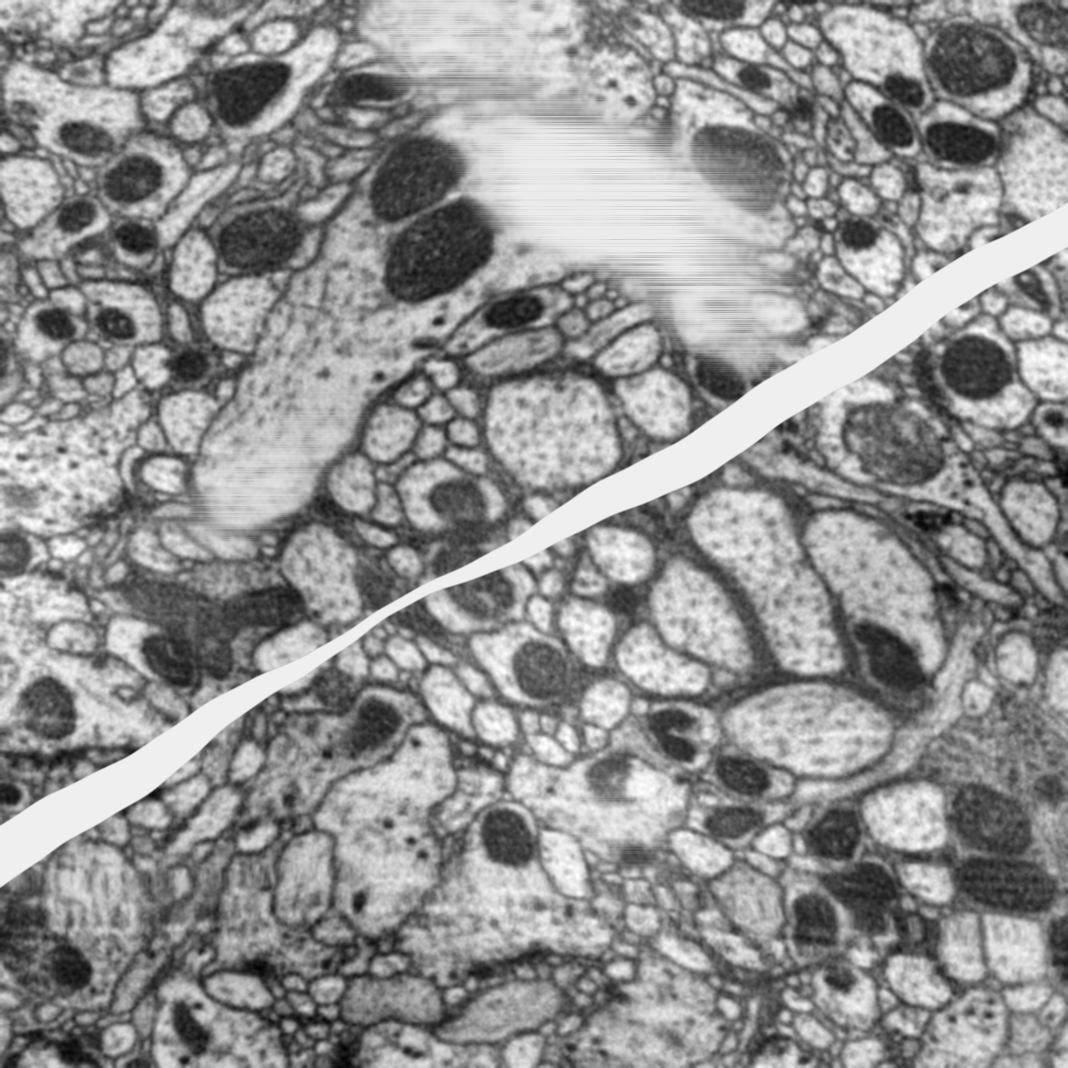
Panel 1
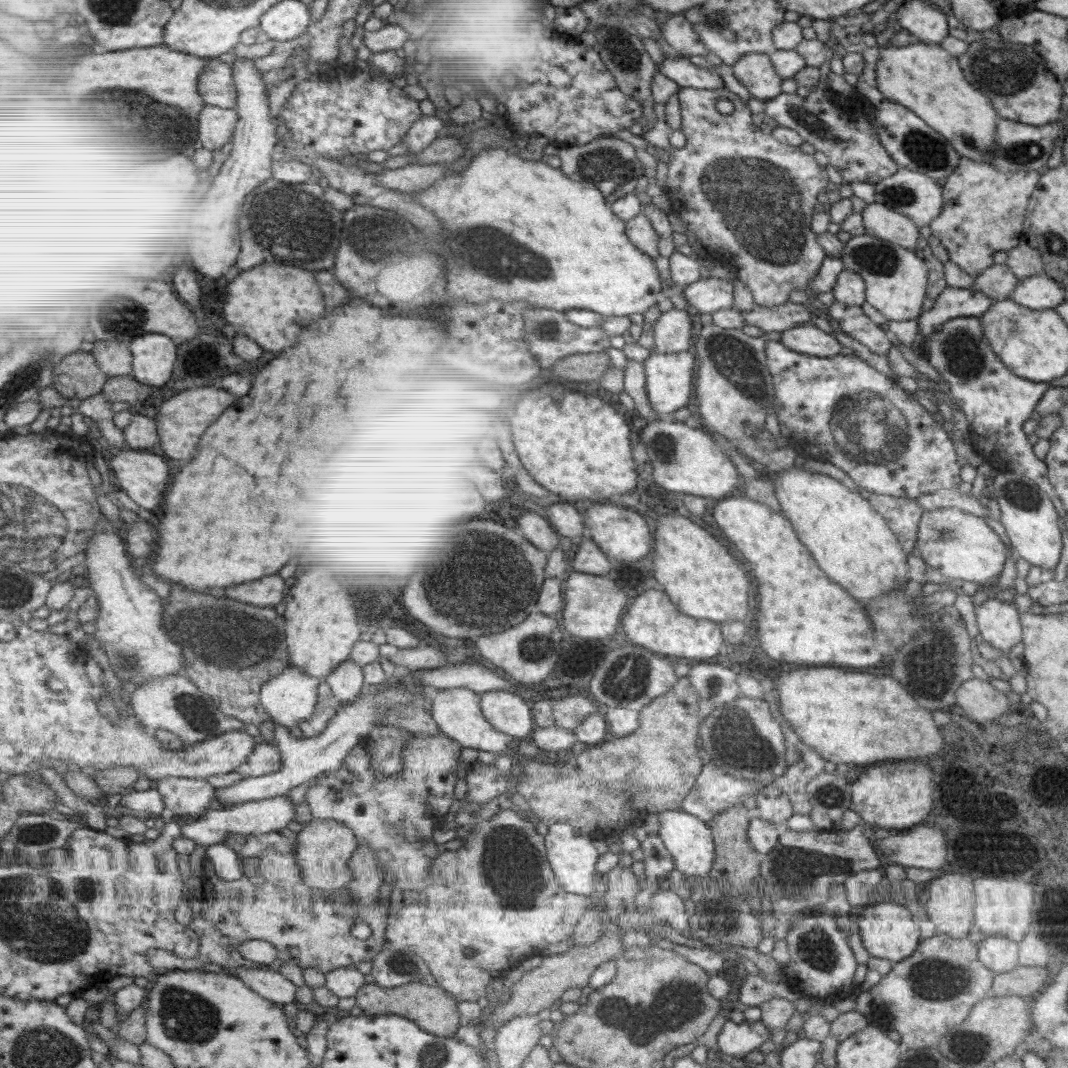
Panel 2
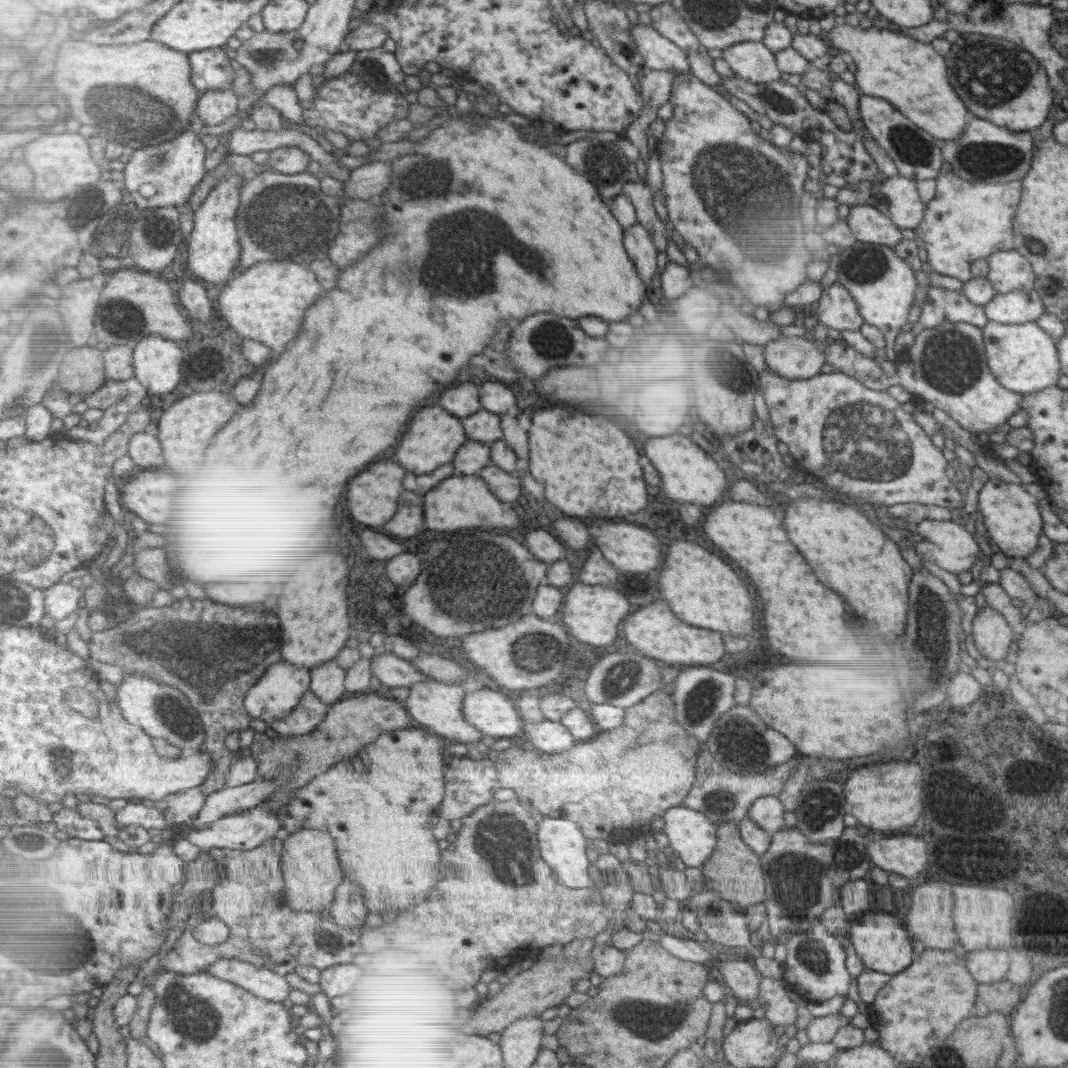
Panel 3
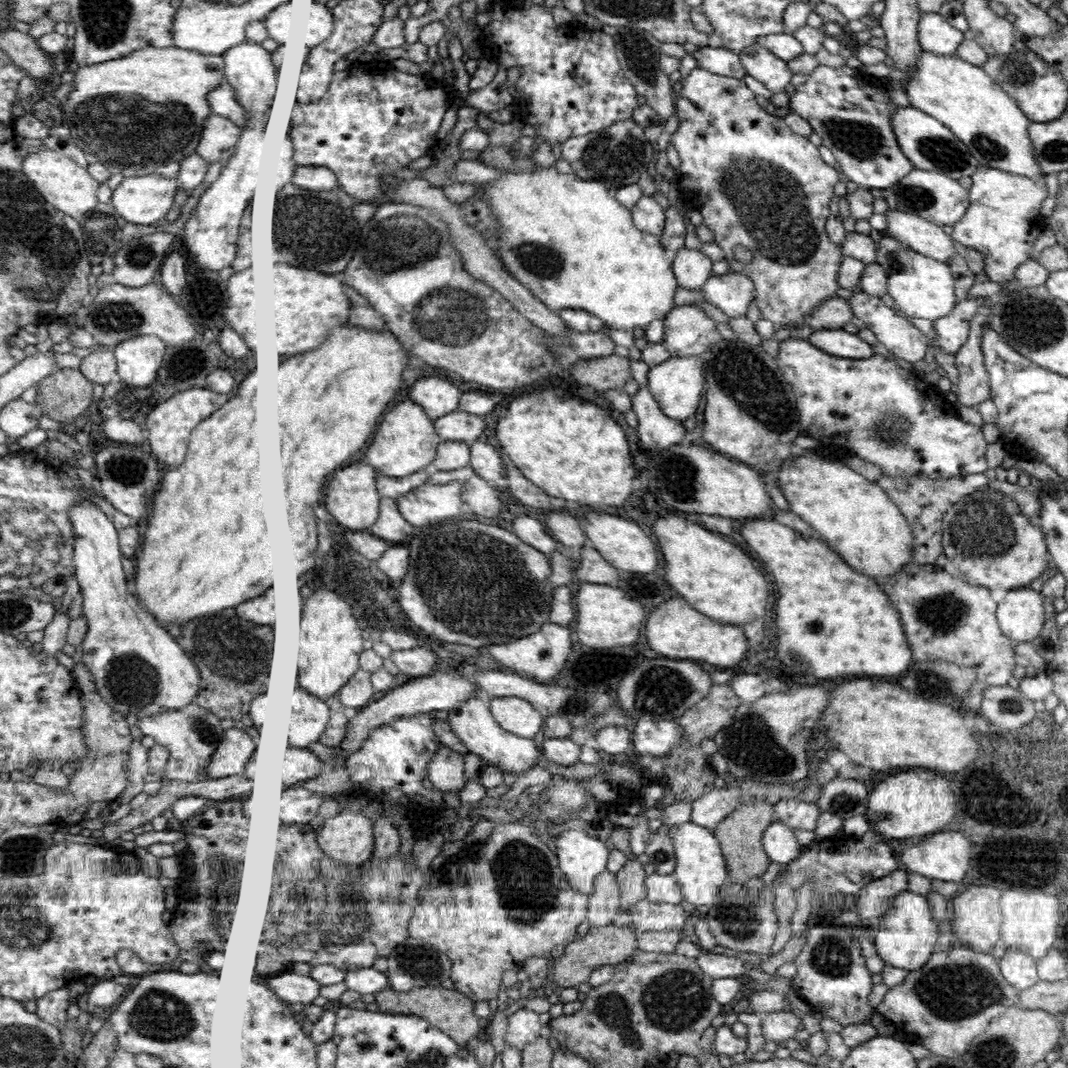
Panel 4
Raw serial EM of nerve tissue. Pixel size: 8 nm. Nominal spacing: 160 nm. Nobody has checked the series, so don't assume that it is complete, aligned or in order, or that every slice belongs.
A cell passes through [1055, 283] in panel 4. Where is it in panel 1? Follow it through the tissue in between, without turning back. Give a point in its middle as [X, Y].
[1017, 323]

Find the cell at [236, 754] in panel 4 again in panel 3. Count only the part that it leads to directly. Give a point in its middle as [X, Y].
[22, 734]

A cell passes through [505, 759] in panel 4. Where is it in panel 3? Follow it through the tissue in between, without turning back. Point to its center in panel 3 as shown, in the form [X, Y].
[437, 706]

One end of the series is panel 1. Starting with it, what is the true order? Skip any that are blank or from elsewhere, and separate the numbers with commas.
1, 3, 2, 4

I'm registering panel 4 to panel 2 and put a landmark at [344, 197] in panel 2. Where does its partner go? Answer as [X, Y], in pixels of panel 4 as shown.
[361, 200]

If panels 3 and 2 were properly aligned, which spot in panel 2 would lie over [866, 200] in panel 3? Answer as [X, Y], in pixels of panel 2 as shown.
[872, 195]

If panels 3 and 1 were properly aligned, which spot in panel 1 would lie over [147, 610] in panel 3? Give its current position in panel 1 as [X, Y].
[152, 567]

